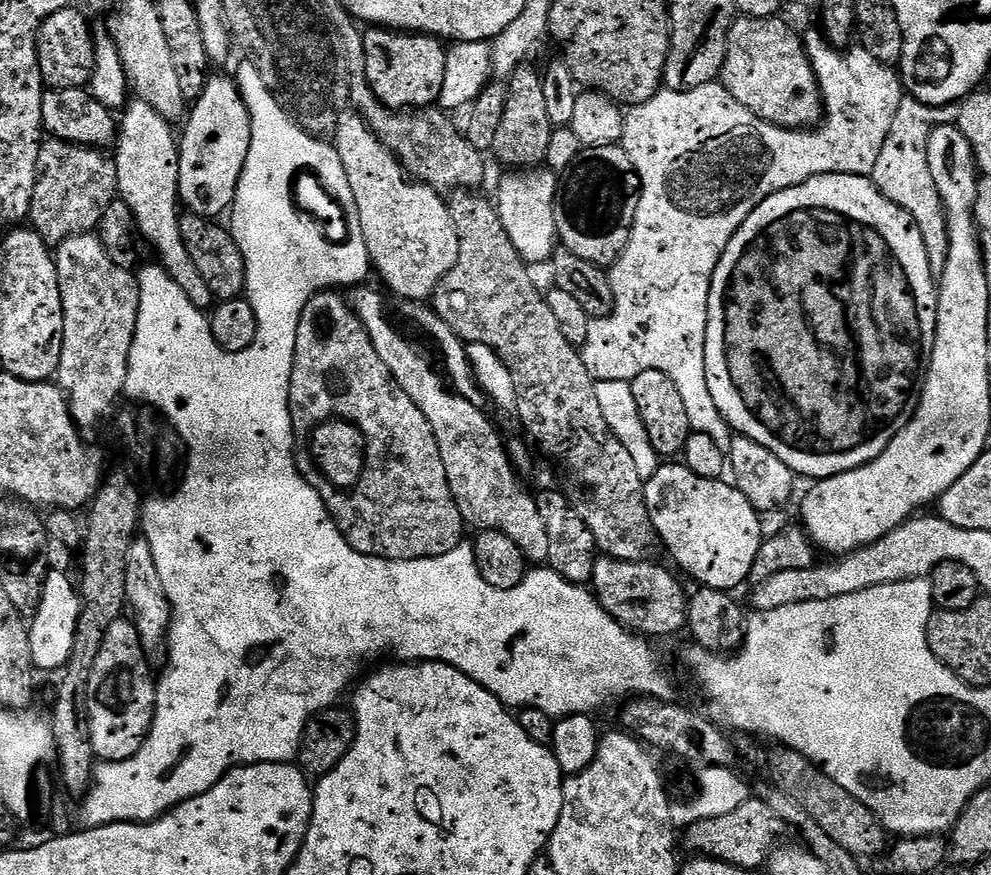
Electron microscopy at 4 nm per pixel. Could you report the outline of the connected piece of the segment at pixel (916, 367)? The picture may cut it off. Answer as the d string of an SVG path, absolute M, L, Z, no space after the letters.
M826 173L824 176L816 176L810 178L806 182L802 182L798 186L790 186L786 190L782 190L778 194L774 194L770 198L766 198L766 202L762 202L757 211L753 212L750 219L741 226L734 234L734 238L728 243L727 250L720 257L719 271L732 272L728 276L728 297L724 300L724 344L728 347L728 376L732 379L732 384L736 387L738 395L744 399L744 404L781 440L786 444L800 444L800 452L783 453L785 462L792 468L794 473L801 477L812 476L811 478L823 478L825 476L836 476L839 472L849 468L860 468L864 464L869 464L871 460L877 460L884 453L885 447L890 442L894 442L901 430L908 425L909 422L916 417L916 411L920 405L920 397L924 394L924 385L927 381L930 371L930 365L933 363L935 350L935 342L938 333L938 309L941 307L942 300L938 295L938 284L936 288L937 277L934 275L931 260L928 257L927 246L925 244L926 236L919 232L917 221L913 219L907 208L900 207L892 200L884 195L883 191L875 183L872 184L868 176L856 176L854 173Z

